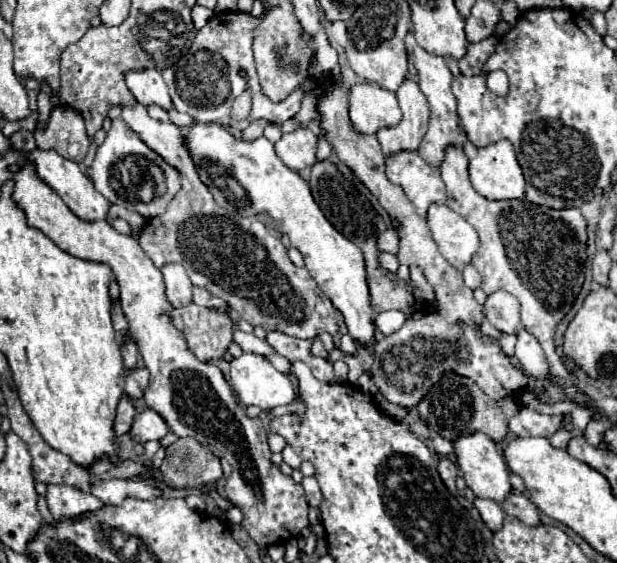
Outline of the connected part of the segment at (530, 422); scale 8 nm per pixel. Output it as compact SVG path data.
M521 408L517 412L517 416L513 416L509 420L509 430L515 434L515 436L545 436L545 438L551 438L557 430L563 428L563 418L567 414L559 414L559 416L547 416L547 414L541 414L537 410L531 410L531 408Z

